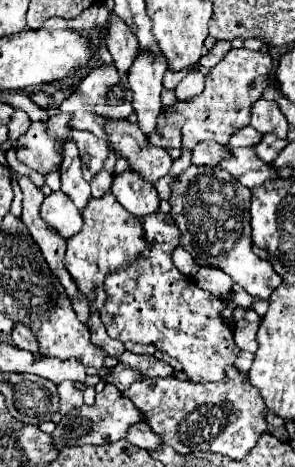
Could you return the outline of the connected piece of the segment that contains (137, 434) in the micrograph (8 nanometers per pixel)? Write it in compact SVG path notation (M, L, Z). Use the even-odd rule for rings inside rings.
M148 423L132 425L132 431L128 433L126 439L132 445L138 445L140 449L146 449L146 451L156 451L158 447L162 447L162 437L156 435Z

